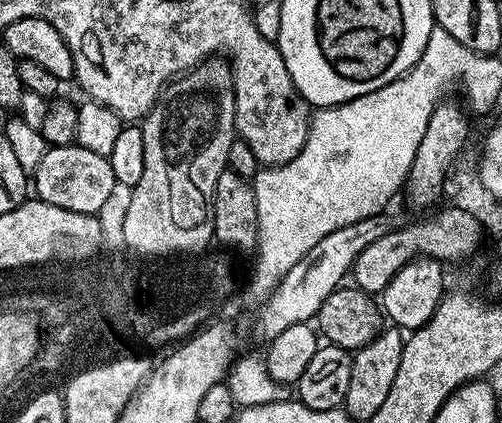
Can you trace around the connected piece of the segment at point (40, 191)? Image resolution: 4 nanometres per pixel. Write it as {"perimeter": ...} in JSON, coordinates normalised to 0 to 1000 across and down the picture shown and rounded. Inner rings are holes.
{"perimeter":[[[155,336],[96,348],[66,409],[68,461],[139,501],[203,504],[229,452],[233,437],[219,376],[169,355]]]}

